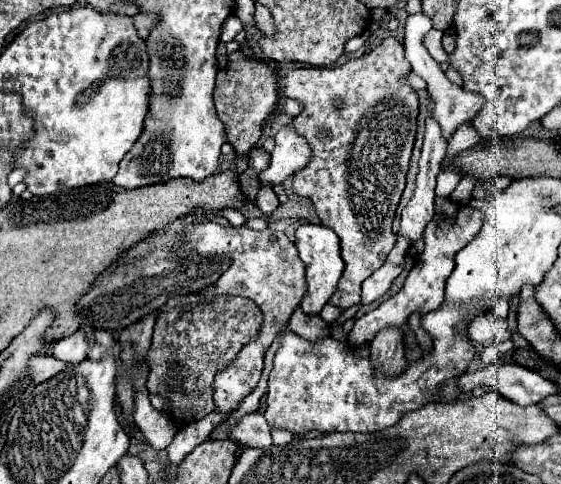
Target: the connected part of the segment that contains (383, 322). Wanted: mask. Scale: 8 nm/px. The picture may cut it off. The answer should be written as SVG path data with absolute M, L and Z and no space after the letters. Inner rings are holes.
M451 197L435 199L435 217L427 225L425 237L423 237L425 247L423 247L415 267L409 271L401 291L355 321L355 325L349 333L349 345L351 347L369 345L373 341L373 337L381 329L387 329L387 327L397 327L405 337L405 323L409 321L409 317L413 313L427 315L429 311L437 311L445 301L445 281L453 271L455 255L479 233L483 221L485 221L485 215L479 209L455 203Z

